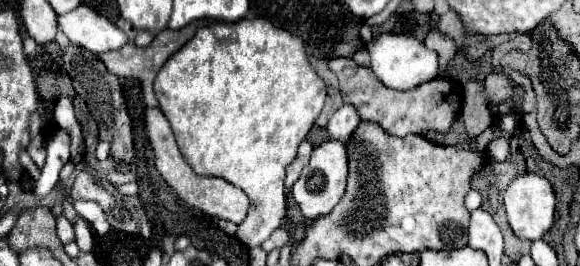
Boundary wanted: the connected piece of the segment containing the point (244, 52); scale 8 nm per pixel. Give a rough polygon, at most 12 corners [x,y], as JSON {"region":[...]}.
{"region":[[204,25],[154,93],[186,163],[284,227],[286,167],[326,99],[302,39]]}

